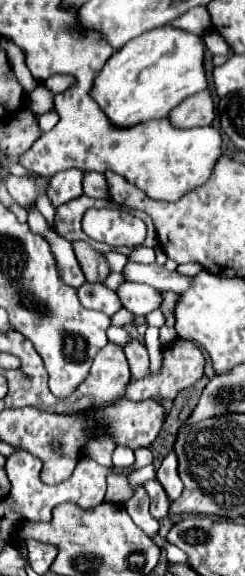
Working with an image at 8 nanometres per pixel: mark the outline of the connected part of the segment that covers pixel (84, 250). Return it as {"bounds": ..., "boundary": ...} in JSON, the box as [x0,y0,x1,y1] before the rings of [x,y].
{"bounds":[74,241,110,283],"boundary":[[[74,241],[74,253],[76,253],[76,259],[86,275],[86,279],[90,283],[104,283],[104,279],[110,275],[110,267],[108,267],[108,261],[92,251],[92,247],[86,243],[86,241]]]}

